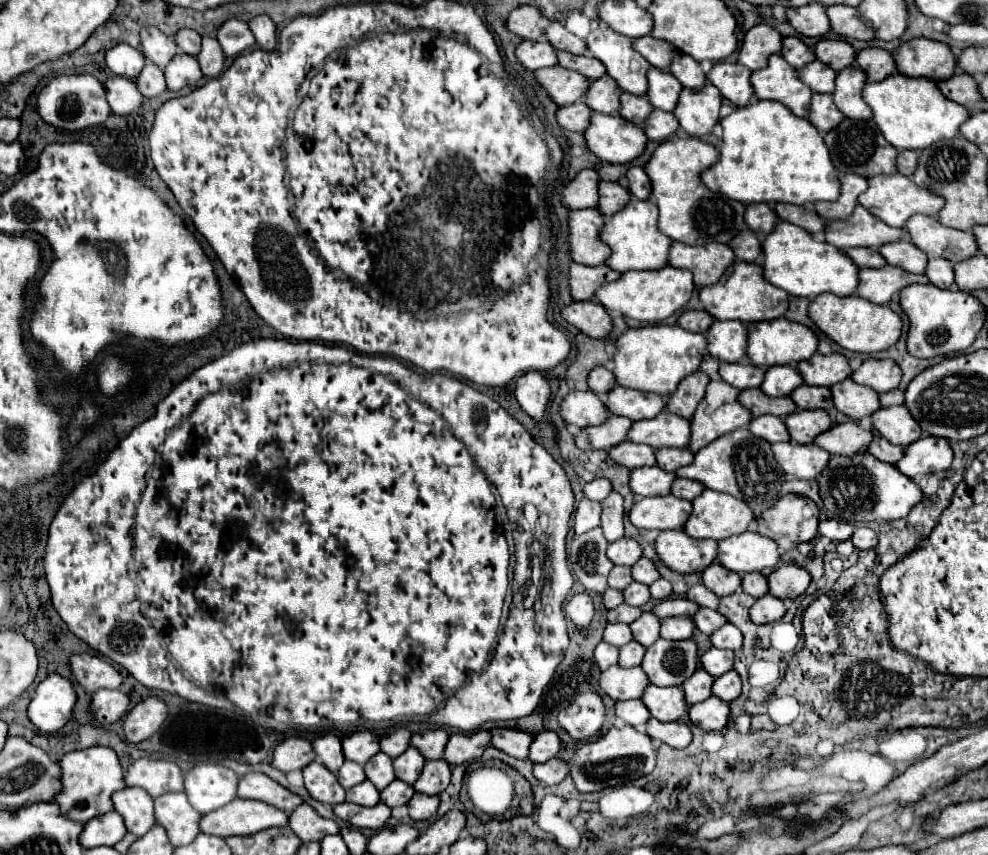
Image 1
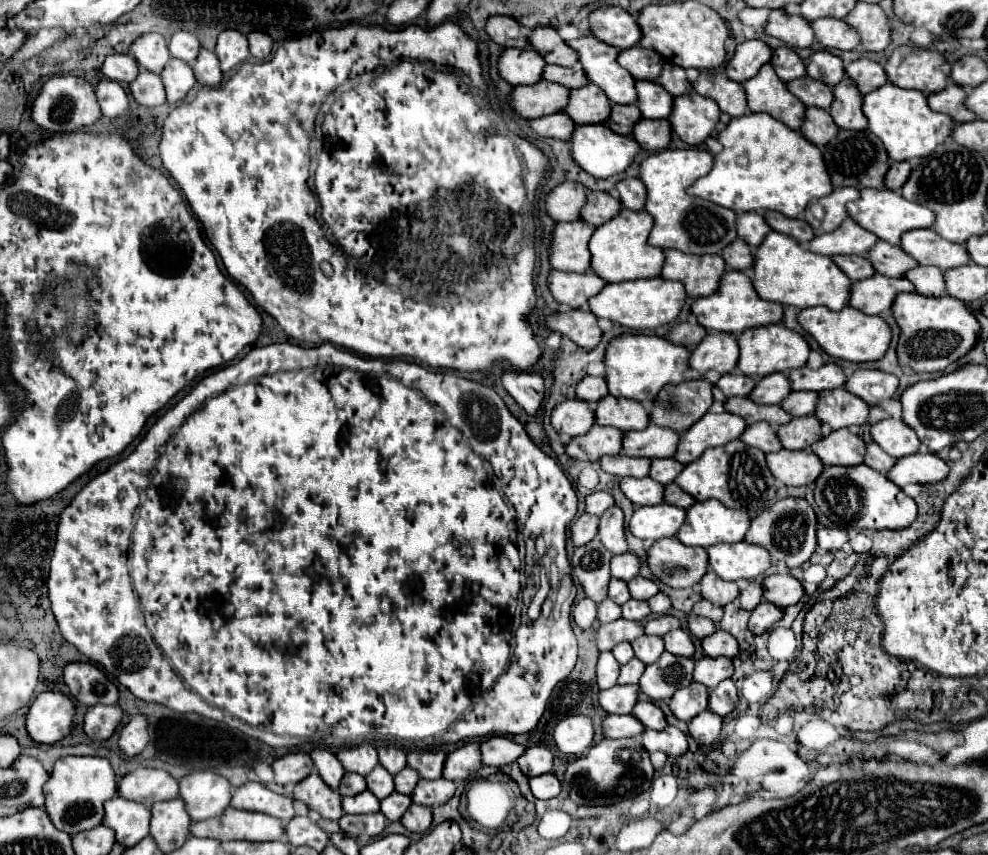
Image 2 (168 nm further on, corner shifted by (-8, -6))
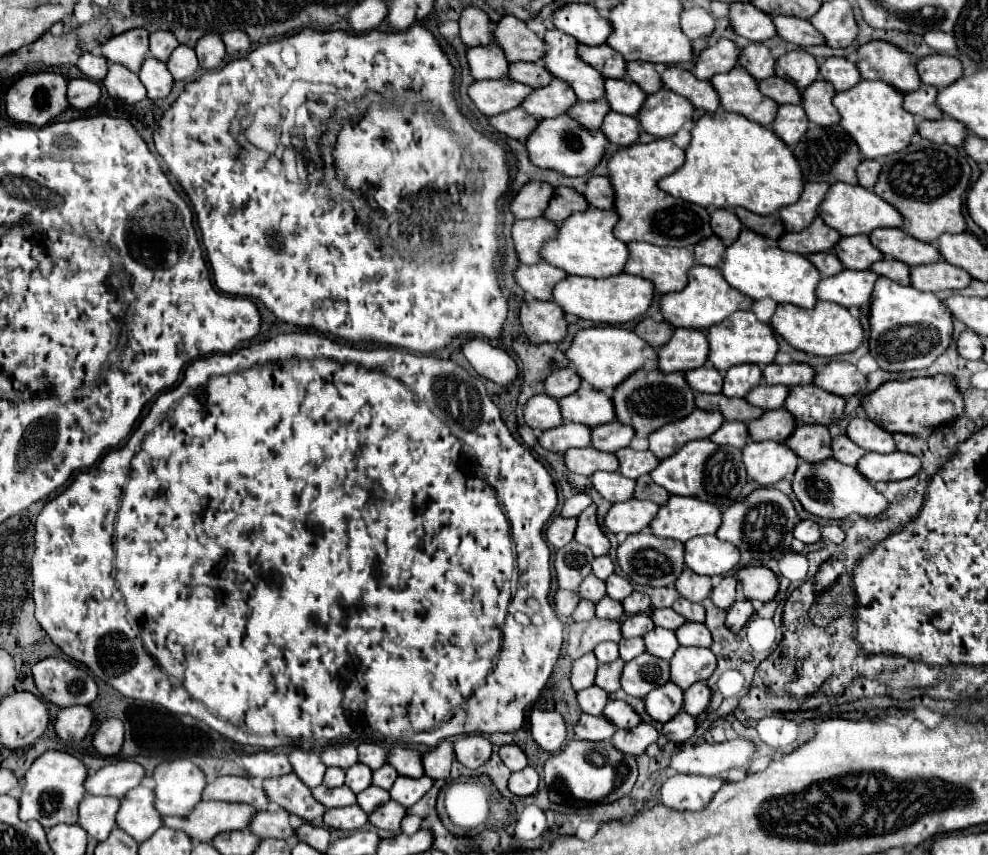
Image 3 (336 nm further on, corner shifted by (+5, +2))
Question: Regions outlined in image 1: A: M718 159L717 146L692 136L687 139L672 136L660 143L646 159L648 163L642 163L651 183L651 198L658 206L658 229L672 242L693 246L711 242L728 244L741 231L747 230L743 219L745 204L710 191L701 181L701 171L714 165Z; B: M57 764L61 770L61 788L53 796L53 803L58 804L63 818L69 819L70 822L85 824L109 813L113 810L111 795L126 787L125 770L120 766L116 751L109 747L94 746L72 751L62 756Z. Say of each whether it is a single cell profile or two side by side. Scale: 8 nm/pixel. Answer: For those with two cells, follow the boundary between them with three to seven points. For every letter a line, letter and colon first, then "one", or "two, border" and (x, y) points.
A: one
B: one

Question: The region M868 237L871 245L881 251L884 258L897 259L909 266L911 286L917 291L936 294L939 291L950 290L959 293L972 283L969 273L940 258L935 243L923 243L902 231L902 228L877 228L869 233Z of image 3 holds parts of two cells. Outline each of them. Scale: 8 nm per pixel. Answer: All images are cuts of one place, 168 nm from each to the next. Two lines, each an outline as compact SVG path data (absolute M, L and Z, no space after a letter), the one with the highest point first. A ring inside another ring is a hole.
M877 228L868 237L871 245L881 251L884 258L897 259L909 268L930 264L940 258L935 243L923 243L902 228Z
M939 258L936 262L910 268L911 286L917 291L936 294L939 291L959 293L972 283L965 270Z

